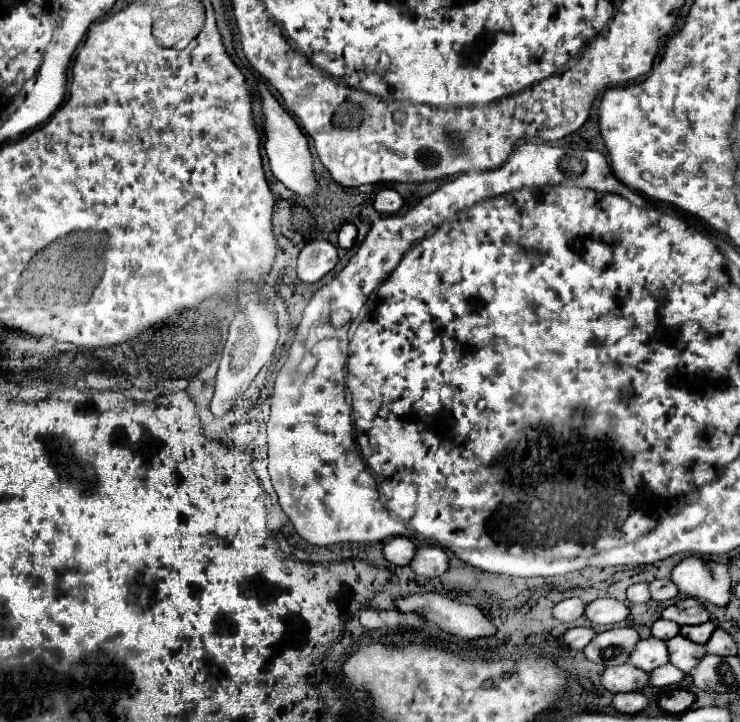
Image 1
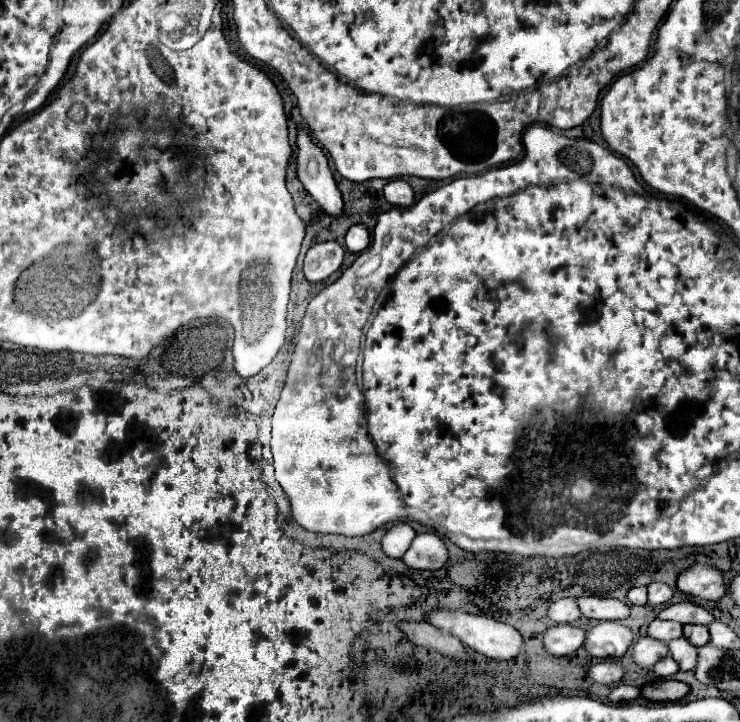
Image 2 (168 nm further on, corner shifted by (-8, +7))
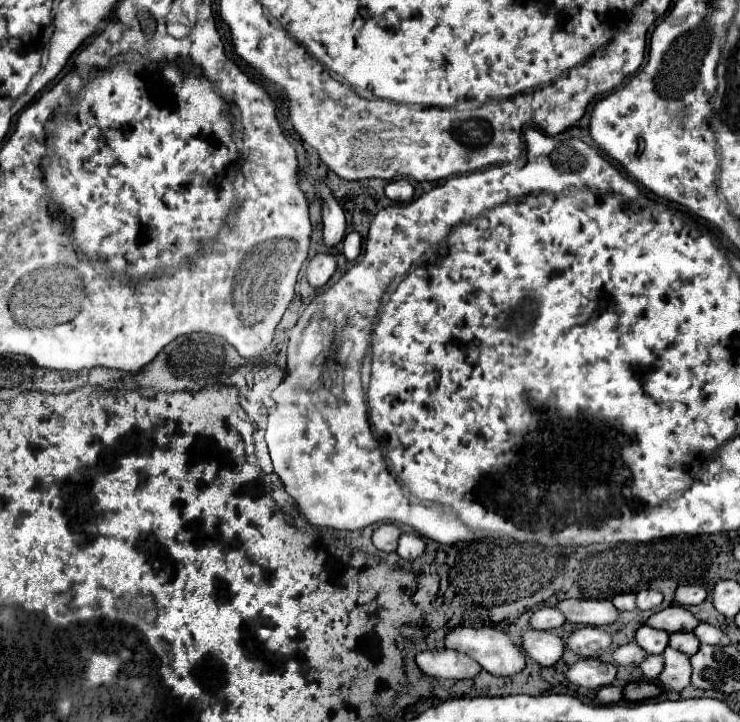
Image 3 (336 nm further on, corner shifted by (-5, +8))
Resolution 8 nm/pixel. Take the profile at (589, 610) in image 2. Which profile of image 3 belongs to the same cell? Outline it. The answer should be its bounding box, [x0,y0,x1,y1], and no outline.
[557,599,617,625]

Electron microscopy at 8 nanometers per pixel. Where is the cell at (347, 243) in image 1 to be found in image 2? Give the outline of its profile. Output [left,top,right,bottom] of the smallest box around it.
[346,224,370,252]

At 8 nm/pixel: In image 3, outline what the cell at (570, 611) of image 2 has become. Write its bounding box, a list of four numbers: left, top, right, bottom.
[529,607,565,631]

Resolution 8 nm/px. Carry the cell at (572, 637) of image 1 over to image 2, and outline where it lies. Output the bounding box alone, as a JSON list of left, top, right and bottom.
[544,624,586,656]

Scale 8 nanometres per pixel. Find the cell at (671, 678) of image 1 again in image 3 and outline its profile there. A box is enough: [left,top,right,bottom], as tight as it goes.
[639,655,663,681]

